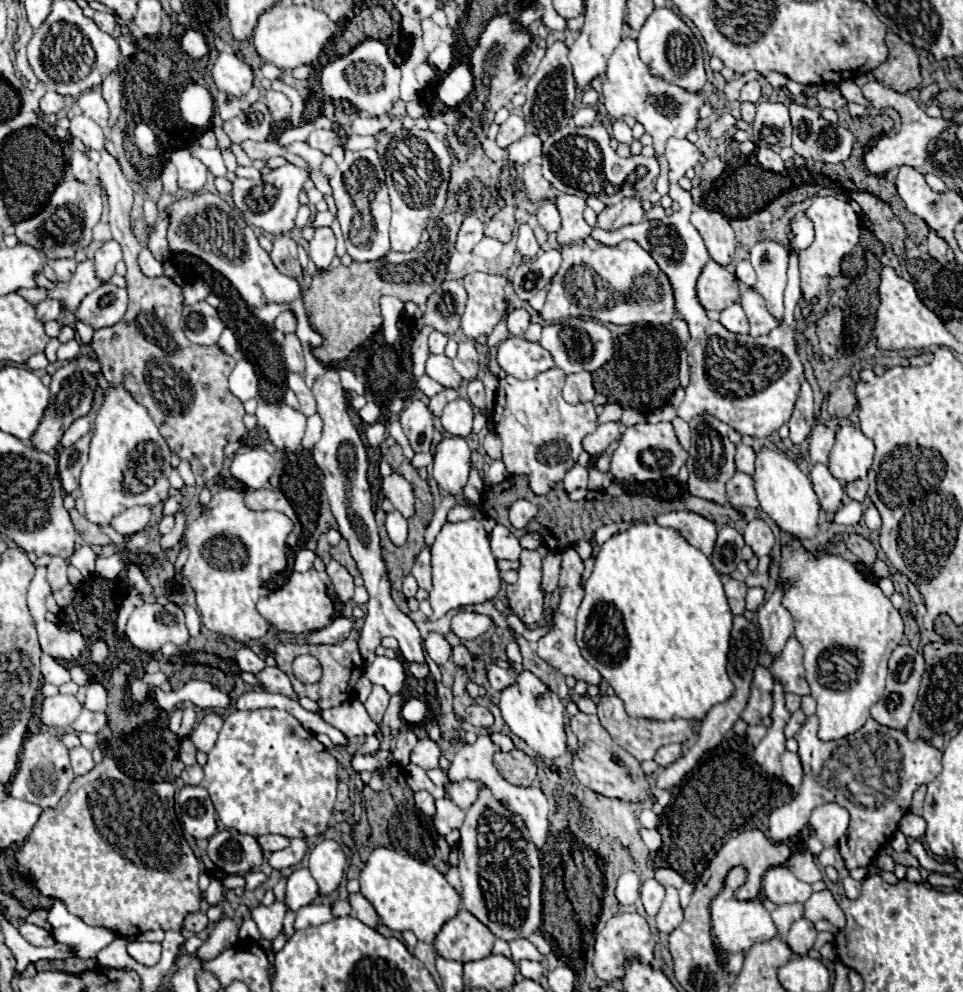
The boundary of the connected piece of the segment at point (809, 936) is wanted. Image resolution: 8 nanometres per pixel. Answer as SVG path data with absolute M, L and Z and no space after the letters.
M801 918L801 920L797 920L797 922L791 926L791 930L789 930L785 942L787 942L789 948L793 950L793 954L797 954L797 956L807 956L807 952L809 952L809 950L813 948L813 944L815 944L815 938L817 938L817 930L813 928L813 922L807 920L807 918Z

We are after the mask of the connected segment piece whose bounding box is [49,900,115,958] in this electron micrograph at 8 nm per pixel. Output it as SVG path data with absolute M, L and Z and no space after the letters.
M55 900L49 910L49 924L53 926L51 934L59 944L67 944L75 948L75 956L79 958L95 958L99 950L111 944L115 934L107 928L87 926L83 920L67 912L65 904Z

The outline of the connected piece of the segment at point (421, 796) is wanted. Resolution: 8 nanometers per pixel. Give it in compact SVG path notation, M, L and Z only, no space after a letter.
M417 792L415 794L415 806L429 818L435 816L435 804L433 804L433 796L429 792Z

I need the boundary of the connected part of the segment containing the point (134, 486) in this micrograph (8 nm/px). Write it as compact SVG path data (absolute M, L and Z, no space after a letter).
M119 384L109 386L103 392L103 404L93 422L93 438L89 446L89 460L81 470L81 496L87 508L87 520L93 524L109 524L111 516L131 508L131 506L157 506L169 494L169 472L171 472L171 452L165 438L159 434L155 422L151 420L147 408L137 404L133 396Z

